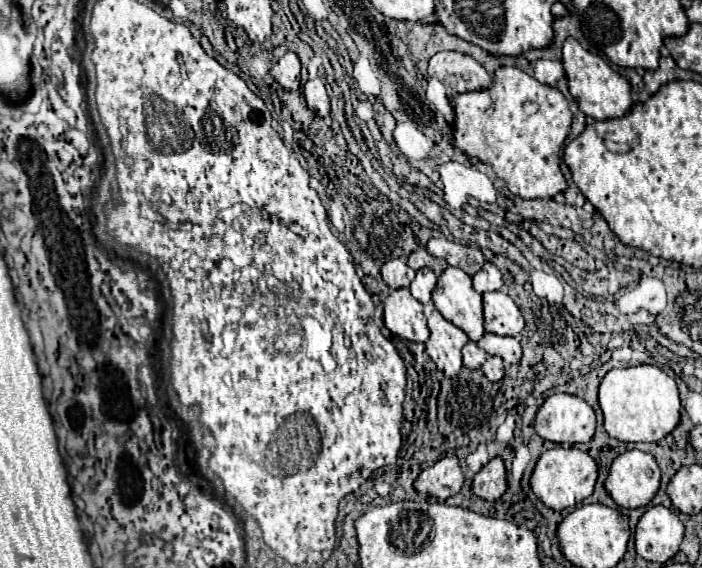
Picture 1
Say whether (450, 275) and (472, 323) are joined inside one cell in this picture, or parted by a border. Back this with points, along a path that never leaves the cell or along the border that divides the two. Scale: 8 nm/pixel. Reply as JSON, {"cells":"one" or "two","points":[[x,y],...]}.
{"cells":"one","points":[[462,299]]}

